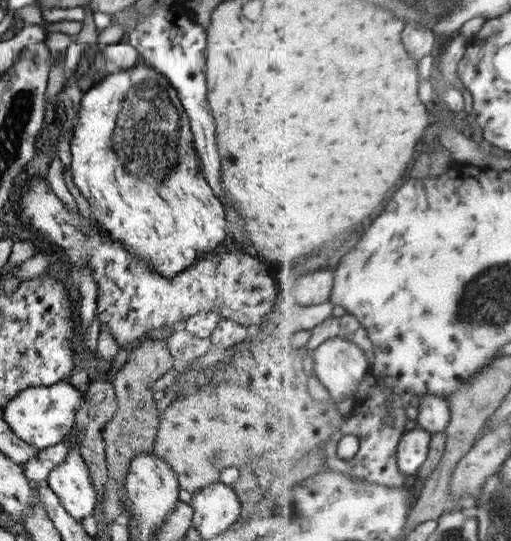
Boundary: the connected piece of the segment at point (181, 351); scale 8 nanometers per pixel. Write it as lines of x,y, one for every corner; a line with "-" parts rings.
180,327
174,329
167,340
167,352
175,363
189,364
192,360
203,356
211,342
209,338
195,339

